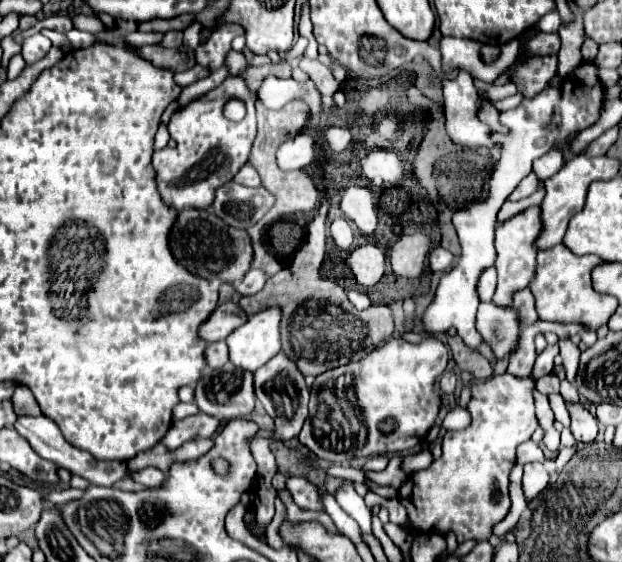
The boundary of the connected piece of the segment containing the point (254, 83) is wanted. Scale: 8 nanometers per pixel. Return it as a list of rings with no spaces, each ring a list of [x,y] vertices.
[[[250,66],[242,76],[246,78],[246,82],[250,82],[252,90],[258,90],[262,80],[270,74],[274,74],[274,66]]]

